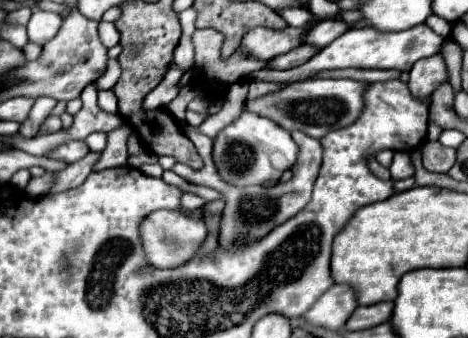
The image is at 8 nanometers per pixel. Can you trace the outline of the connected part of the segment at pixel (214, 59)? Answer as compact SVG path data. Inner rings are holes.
M196 29L192 33L194 45L194 65L202 71L204 77L222 81L222 83L236 83L244 79L248 73L266 67L264 61L256 61L250 57L242 57L234 53L228 59L220 59L220 45L222 37L214 29Z

